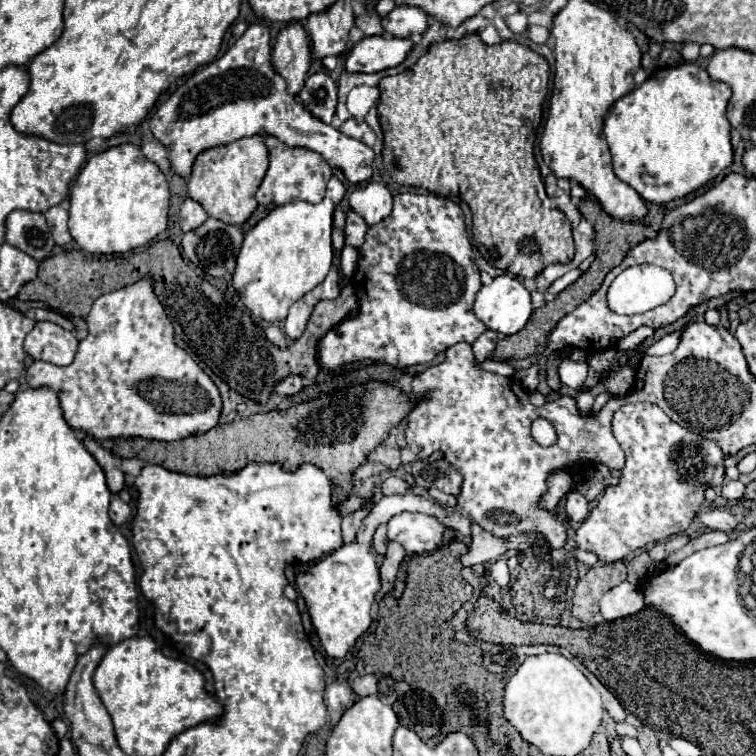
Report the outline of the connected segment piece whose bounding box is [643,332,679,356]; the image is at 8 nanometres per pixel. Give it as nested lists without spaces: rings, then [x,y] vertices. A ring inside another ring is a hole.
[[[679,332],[667,334],[667,336],[663,336],[659,342],[647,346],[647,348],[643,350],[643,356],[645,356],[645,354],[649,354],[649,356],[663,356],[663,354],[669,354],[669,352],[673,352],[673,350],[677,348],[677,344],[679,344]]]

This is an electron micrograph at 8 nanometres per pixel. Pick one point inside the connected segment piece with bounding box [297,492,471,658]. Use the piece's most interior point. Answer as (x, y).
(339, 590)

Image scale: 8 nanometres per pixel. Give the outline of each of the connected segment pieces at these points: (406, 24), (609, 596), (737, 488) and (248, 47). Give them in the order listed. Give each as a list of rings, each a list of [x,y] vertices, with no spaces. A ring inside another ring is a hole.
[[[397,6],[391,14],[383,18],[385,32],[399,38],[419,36],[427,30],[427,26],[429,26],[427,12],[415,6]]]
[[[623,582],[609,590],[601,598],[601,614],[605,620],[617,620],[637,614],[643,608],[641,590],[629,582]]]
[[[739,480],[727,482],[727,484],[723,484],[723,488],[721,488],[721,496],[723,496],[725,500],[739,500],[739,498],[743,496],[743,490],[745,490],[745,486],[743,486]]]
[[[255,22],[221,58],[199,68],[155,110],[149,126],[153,136],[167,148],[173,172],[181,178],[189,178],[197,152],[213,148],[213,144],[229,144],[265,130],[289,146],[315,150],[331,168],[341,170],[353,184],[369,180],[375,152],[361,140],[353,140],[331,124],[313,118],[295,96],[285,92],[285,80],[273,72],[269,56],[269,28]]]

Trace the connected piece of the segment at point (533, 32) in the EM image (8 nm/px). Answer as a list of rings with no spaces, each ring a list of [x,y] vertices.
[[[529,26],[527,34],[535,44],[547,44],[547,40],[549,40],[549,30],[543,26]]]

